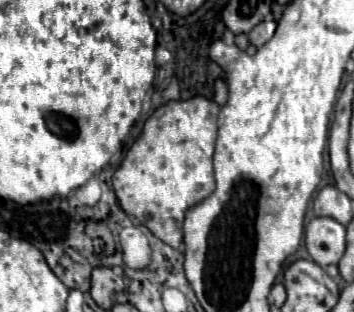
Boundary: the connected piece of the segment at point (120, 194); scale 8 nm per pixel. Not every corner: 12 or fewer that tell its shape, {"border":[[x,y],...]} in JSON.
{"border":[[171,100],[113,174],[121,208],[173,248],[215,190],[219,104]]}

